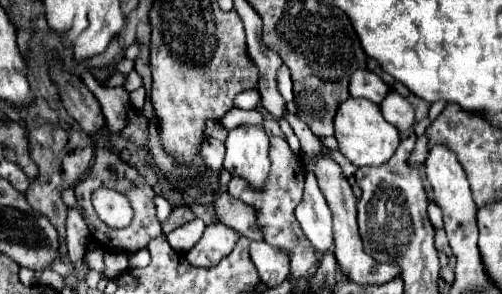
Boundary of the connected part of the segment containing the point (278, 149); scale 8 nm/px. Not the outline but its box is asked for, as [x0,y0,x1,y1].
[228,137,316,277]

